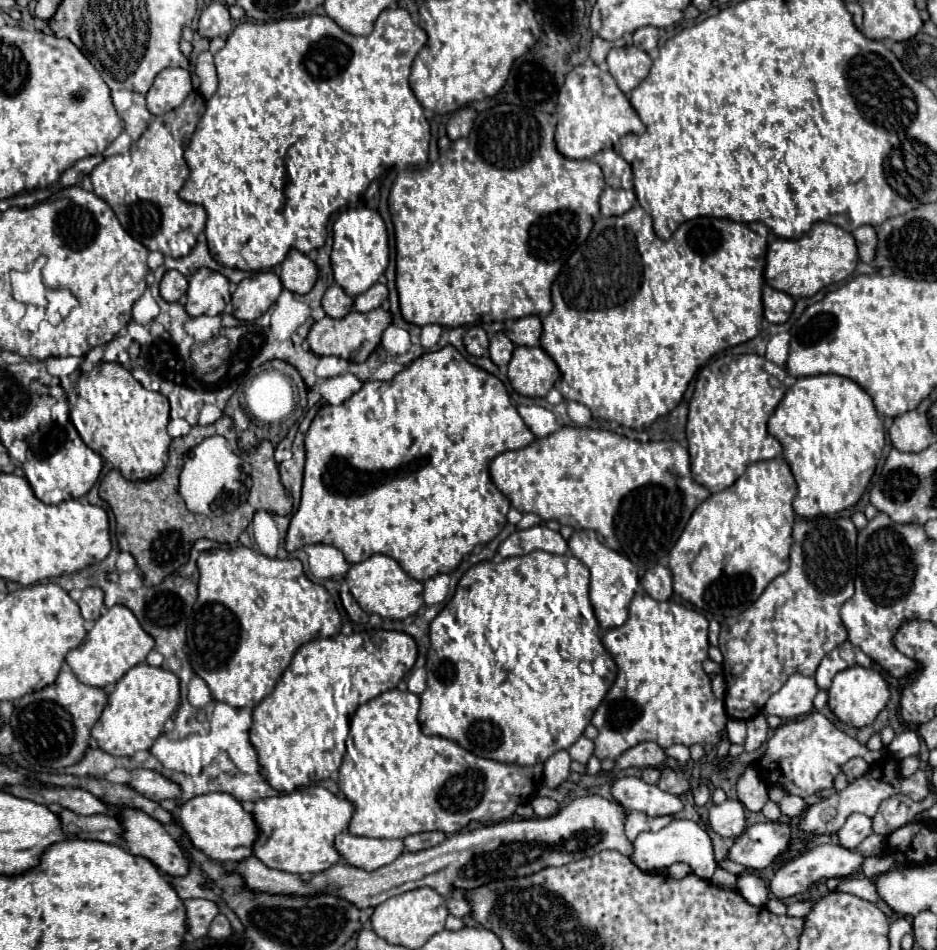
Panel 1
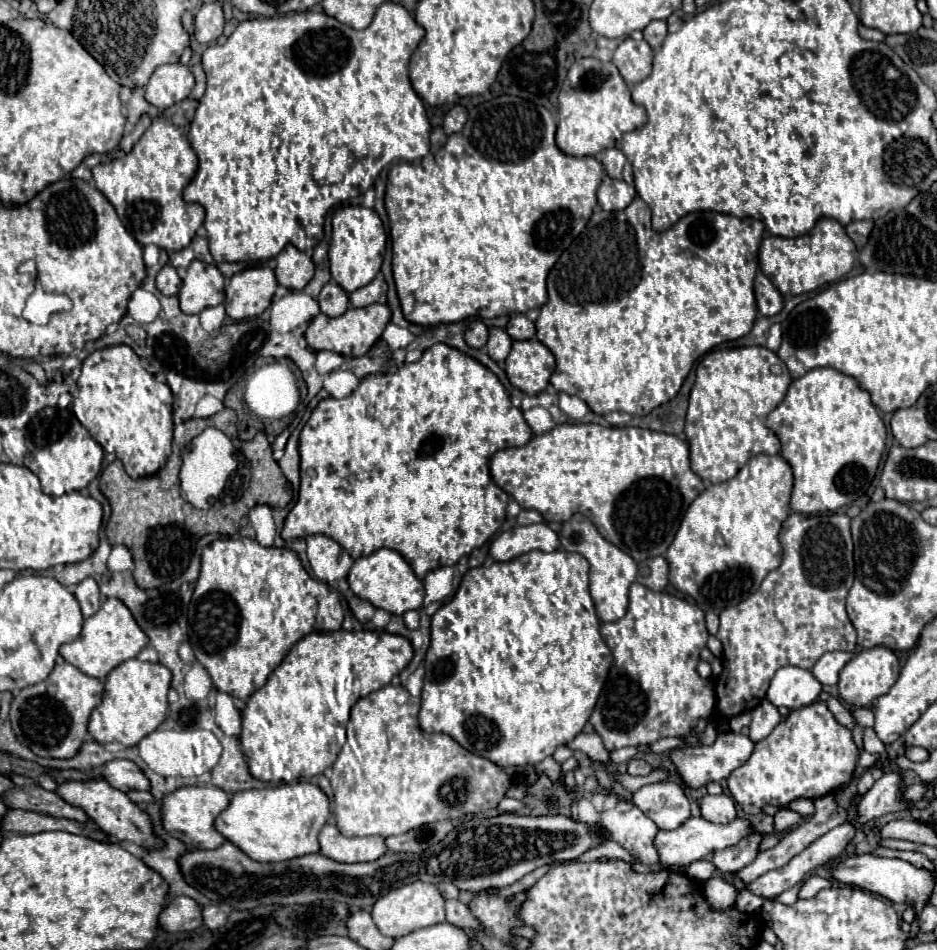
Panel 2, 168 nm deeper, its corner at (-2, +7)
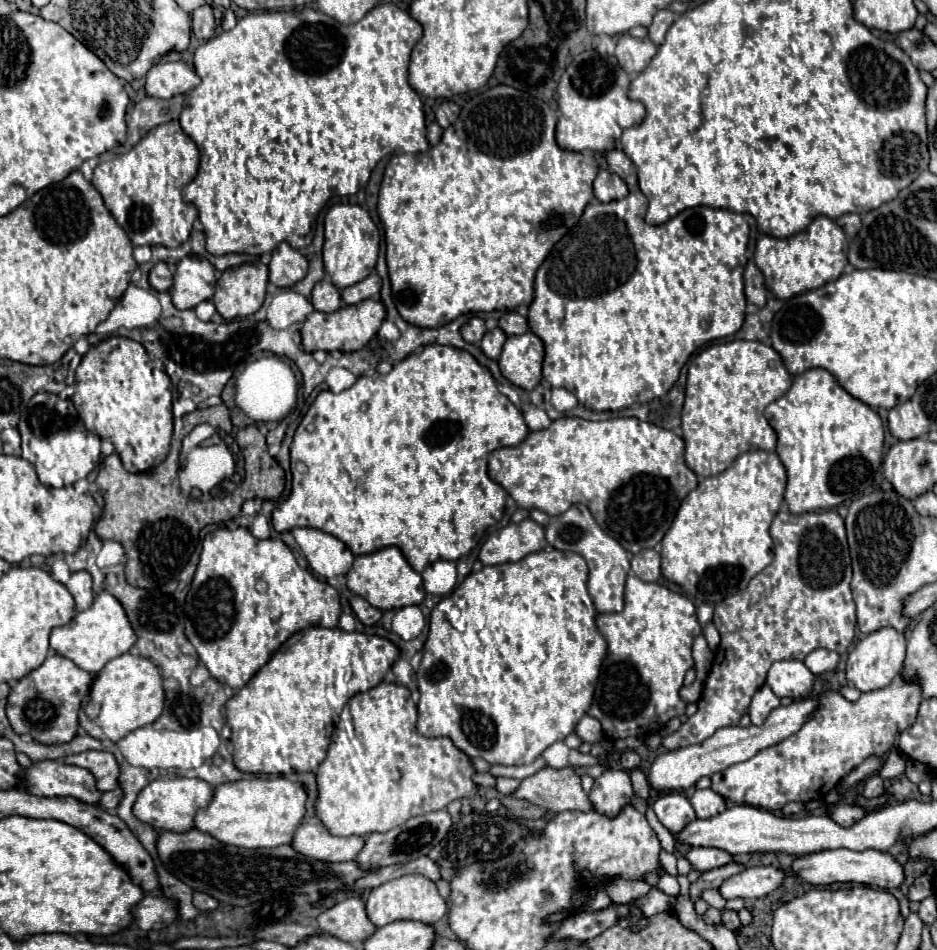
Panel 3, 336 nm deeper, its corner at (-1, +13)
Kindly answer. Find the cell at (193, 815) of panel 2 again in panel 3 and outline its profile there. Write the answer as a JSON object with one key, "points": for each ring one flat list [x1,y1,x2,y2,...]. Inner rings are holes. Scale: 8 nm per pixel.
{"points":[[158,778,154,782,150,782,138,796,136,804,134,804,134,814,154,826,156,830,170,830,170,832,190,832,194,828,192,820,196,816,196,812,200,808,204,808,204,804,212,802,212,792,214,786,210,786,208,782,200,780,200,778]]}

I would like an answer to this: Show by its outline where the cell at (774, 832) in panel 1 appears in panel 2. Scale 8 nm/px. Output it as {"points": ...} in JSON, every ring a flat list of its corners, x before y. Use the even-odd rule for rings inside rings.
{"points":[[753,834,745,840,741,840,737,846,715,852,711,862,717,868,717,872,733,874,733,872,745,868,749,862,753,862,753,858,757,856,759,842,761,842,761,834]]}

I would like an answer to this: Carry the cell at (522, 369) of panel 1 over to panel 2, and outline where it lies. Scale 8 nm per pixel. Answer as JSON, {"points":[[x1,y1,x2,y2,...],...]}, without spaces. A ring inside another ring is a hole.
{"points":[[537,338,513,342,513,348,505,360,509,382,529,396,547,388,553,370,555,356]]}

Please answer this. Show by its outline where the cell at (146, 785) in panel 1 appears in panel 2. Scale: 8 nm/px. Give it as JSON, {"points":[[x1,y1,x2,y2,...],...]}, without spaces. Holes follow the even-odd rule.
{"points":[[111,760,103,766,103,778,117,790,149,790,149,780,131,760]]}

